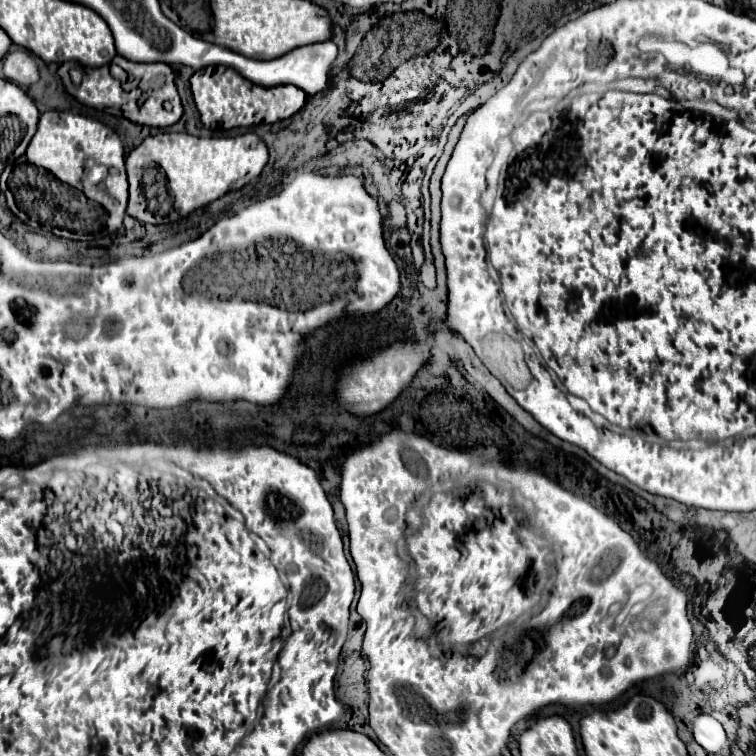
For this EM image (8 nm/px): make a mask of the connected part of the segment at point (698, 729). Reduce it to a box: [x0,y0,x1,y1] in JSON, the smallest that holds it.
[694,715,726,753]

